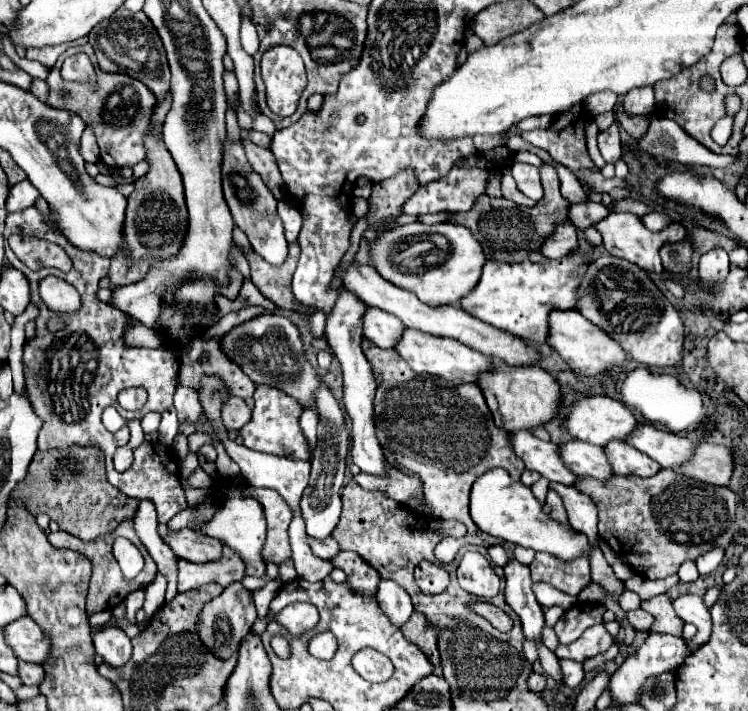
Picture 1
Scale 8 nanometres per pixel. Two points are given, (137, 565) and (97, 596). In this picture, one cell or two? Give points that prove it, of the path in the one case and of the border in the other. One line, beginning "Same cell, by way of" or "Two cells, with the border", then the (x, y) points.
Two cells, with the border (113, 550), (123, 575), (127, 579), (136, 579), (144, 569), (145, 560), (140, 550), (128, 540)

